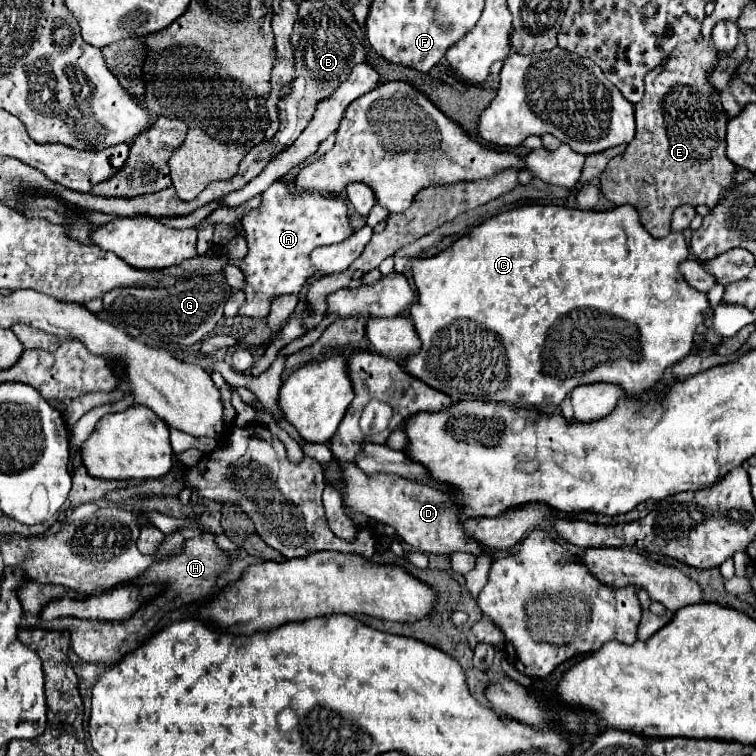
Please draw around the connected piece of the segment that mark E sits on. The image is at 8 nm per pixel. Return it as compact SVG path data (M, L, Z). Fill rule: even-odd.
M707 37L697 39L693 43L681 43L673 49L673 55L659 67L655 67L645 77L645 97L635 105L635 123L637 133L635 139L627 145L627 149L613 157L605 171L601 173L601 193L613 201L615 205L633 205L639 215L643 227L653 237L665 237L671 233L671 217L673 211L681 205L707 205L715 207L723 193L727 193L735 181L737 167L725 155L725 131L727 131L727 113L719 101L719 91L709 83L711 73L717 65L717 53L709 45ZM693 51L707 51L709 57L699 57Z

